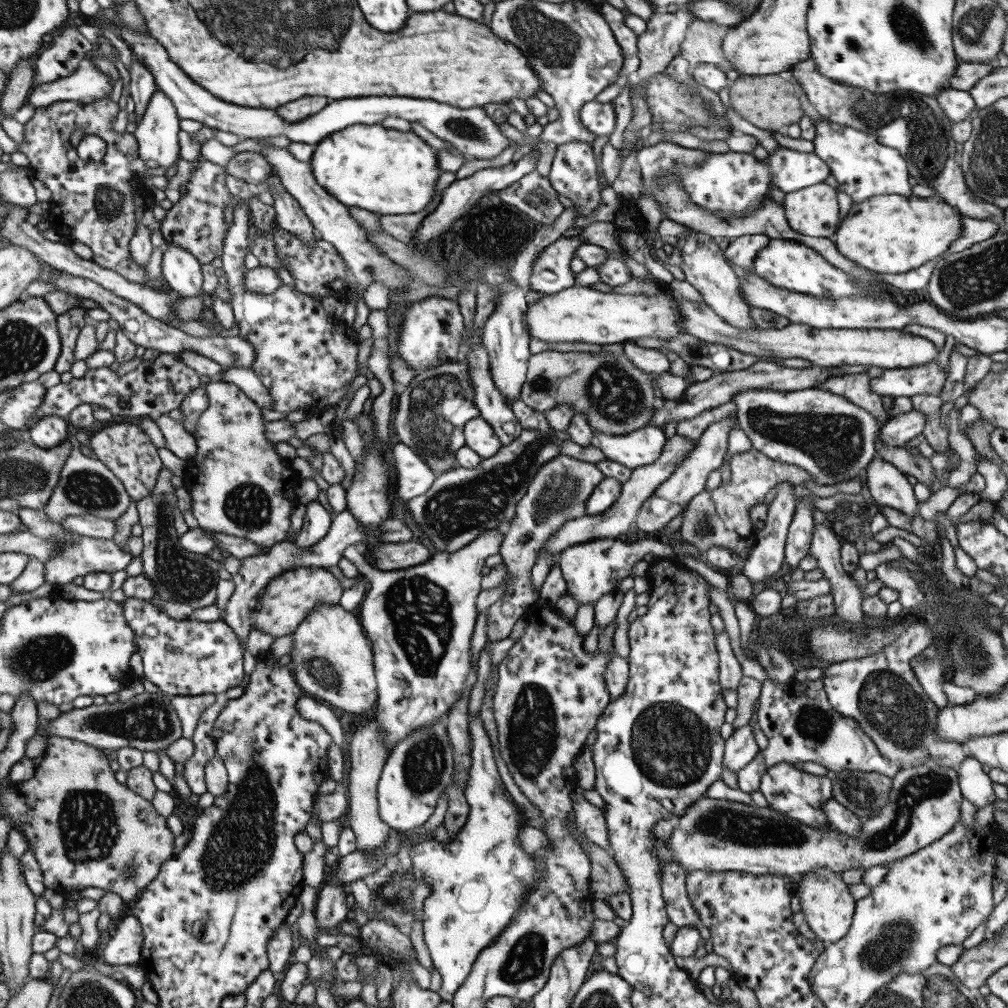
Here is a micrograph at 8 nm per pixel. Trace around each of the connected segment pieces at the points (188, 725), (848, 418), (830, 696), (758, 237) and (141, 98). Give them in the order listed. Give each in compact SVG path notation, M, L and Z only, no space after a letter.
M213 694L199 696L175 696L171 698L171 705L178 716L183 738L191 738L197 719L205 708L218 700Z
M811 387L781 392L756 388L734 394L731 401L736 406L738 427L757 452L771 460L798 466L799 469L807 471L812 481L821 486L831 486L847 479L855 479L859 470L866 468L867 463L876 455L874 438L880 428L876 418L843 396Z
M915 620L909 624L893 642L883 645L875 654L864 656L850 661L831 663L823 669L824 673L819 678L823 684L825 698L831 708L841 716L849 717L857 722L858 727L873 741L880 754L889 762L900 762L900 766L913 767L921 765L923 758L929 757L935 765L956 769L966 757L961 743L940 739L935 732L938 709L925 694L917 682L917 677L910 667L910 660L927 648L937 634Z
M748 234L747 236L735 237L731 242L728 242L727 247L722 251L722 255L726 262L748 271L752 266L755 255L766 245L769 239L771 238L764 234Z
M132 60L129 69L129 95L135 103L135 120L134 124L137 126L137 123L141 121L145 109L147 109L147 104L153 93L155 93L156 85L151 75L151 72L147 71L143 65L137 60Z

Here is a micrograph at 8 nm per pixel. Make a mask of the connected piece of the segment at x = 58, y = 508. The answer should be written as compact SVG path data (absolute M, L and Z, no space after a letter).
M68 423L66 439L71 443L72 449L69 456L62 464L58 481L47 499L43 511L46 518L55 524L61 525L66 516L91 515L97 518L115 520L119 518L131 503L128 492L124 489L122 482L97 459L85 457L79 451L74 432L76 429Z

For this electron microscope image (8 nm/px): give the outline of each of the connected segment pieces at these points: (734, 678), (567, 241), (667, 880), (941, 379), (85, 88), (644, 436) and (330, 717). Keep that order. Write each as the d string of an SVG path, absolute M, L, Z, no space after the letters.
M723 631L714 637L715 646L718 652L718 679L720 689L729 689L735 691L737 684L742 677L742 669L738 660L733 654L729 637Z
M579 235L561 236L546 246L532 264L528 290L555 294L575 284L574 275L569 268L570 259L574 257L574 250L584 243L587 242L580 239Z
M670 860L664 864L660 877L660 889L668 921L676 927L693 925L699 931L701 940L709 943L709 930L701 924L690 905L685 890L685 874L678 862Z
M936 360L919 366L883 369L879 376L870 379L870 389L879 396L910 398L914 394L930 394L939 397L948 374L948 368L943 370Z
M83 58L71 76L34 86L23 101L23 106L29 104L39 109L58 101L77 101L87 105L105 96L112 97L116 89L109 78L105 78L103 71L97 70L89 58Z
M649 424L624 435L597 433L596 437L607 460L631 470L655 462L666 441L662 429Z
M303 695L295 702L295 708L301 718L320 724L331 735L331 742L340 748L342 742L341 726L335 714L328 707Z

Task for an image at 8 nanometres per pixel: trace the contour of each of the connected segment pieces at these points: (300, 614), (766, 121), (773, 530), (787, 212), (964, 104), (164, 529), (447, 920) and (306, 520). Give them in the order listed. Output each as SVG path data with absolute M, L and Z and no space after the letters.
M297 567L283 572L281 576L273 578L263 594L257 598L255 612L250 614L251 630L259 630L262 633L269 634L273 639L289 635L303 618L307 618L307 612L311 612L314 606L319 604L338 605L341 598L342 587L338 580L329 573L329 570L323 567Z
M771 74L760 76L739 75L728 88L729 103L732 110L743 120L759 129L769 132L783 131L793 123L798 123L805 113L801 110L796 90L787 81L785 75Z
M789 481L776 484L774 497L766 506L764 525L757 531L755 546L751 548L749 558L745 560L745 564L739 571L750 583L759 582L761 585L762 582L771 578L773 574L777 574L781 569L782 562L784 562L784 542L796 503L792 485Z
M823 182L785 193L782 208L789 228L803 236L831 239L839 220L836 194Z
M950 87L949 89L937 90L933 97L951 124L968 121L971 111L974 114L976 112L973 100L971 100L968 92L953 90Z
M160 468L153 490L134 503L141 525L141 566L143 576L153 585L156 598L163 601L180 602L192 609L213 605L216 602L216 584L223 576L223 565L207 556L196 556L178 546L178 535L173 529L173 506L176 502L173 487L169 484L171 472Z
M478 714L470 718L468 733L472 763L464 786L464 797L469 807L465 824L451 842L444 844L434 839L425 840L408 850L412 868L420 872L419 875L422 875L430 888L430 893L422 902L422 934L432 966L441 978L436 993L441 1000L446 1001L453 998L454 992L467 978L479 952L489 946L506 928L507 923L514 919L514 912L524 905L524 896L530 889L529 886L533 886L540 875L540 868L534 864L532 854L523 853L519 846L518 833L523 828L519 819L521 812L501 783L493 762L489 736Z
M315 499L309 501L305 507L301 530L291 540L297 550L309 550L315 546L328 531L330 527L330 512L321 506L321 503Z

